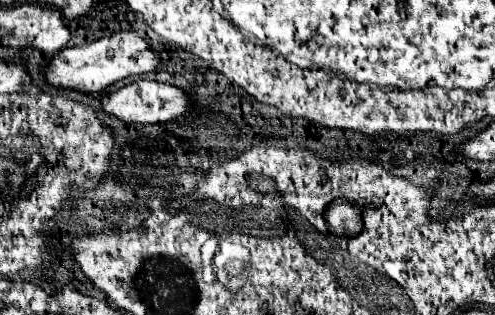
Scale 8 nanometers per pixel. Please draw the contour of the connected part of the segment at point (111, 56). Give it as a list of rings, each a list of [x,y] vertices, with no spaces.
[[[117,30],[111,36],[103,36],[93,44],[79,46],[79,48],[63,48],[51,58],[45,76],[53,86],[79,88],[81,92],[101,92],[105,86],[117,80],[145,74],[145,72],[155,72],[163,66],[165,60],[159,56],[159,52],[151,50],[145,38],[141,38],[135,30]]]

